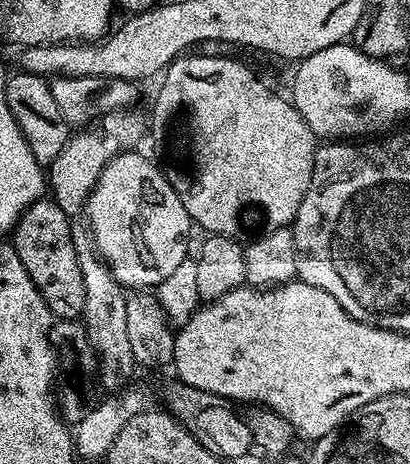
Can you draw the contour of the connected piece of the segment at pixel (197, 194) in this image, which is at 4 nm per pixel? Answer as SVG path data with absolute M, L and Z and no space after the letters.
M195 54L178 56L173 63L167 65L165 75L162 77L163 85L160 86L159 93L155 96L155 109L151 109L149 112L149 120L163 120L163 124L171 124L171 116L179 116L179 112L187 112L187 108L191 108L191 128L195 128L195 132L191 132L191 152L195 152L195 156L191 156L191 160L195 160L195 172L191 172L191 176L187 176L187 184L183 184L183 180L179 180L179 188L175 191L183 192L181 202L185 206L185 210L198 227L200 224L204 228L204 233L213 236L242 237L241 234L245 228L244 225L235 221L235 208L239 208L239 204L243 204L243 200L259 200L259 204L267 204L267 212L271 212L271 220L266 224L268 229L294 225L297 210L301 210L301 202L305 198L305 190L309 190L309 182L313 178L317 137L309 130L305 118L301 118L301 114L295 109L290 99L283 97L282 100L249 65L242 64L241 61L234 60L231 56L191 55Z

